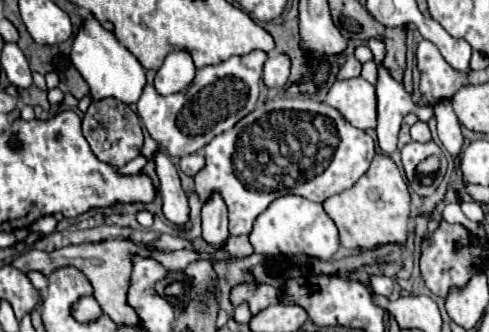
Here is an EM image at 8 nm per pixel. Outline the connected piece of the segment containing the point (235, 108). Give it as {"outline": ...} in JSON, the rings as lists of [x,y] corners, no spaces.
{"outline":[[[253,51],[245,57],[231,57],[223,63],[203,67],[185,91],[165,97],[159,95],[153,85],[147,85],[137,101],[137,115],[143,119],[149,135],[171,155],[183,157],[197,153],[215,135],[229,131],[241,117],[255,109],[265,59],[265,53]]]}

